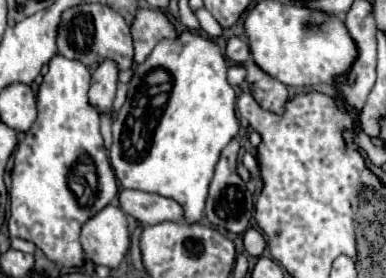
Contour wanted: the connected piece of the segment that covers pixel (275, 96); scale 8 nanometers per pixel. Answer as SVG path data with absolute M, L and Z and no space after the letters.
M249 60L247 68L247 82L249 82L249 90L253 94L253 98L271 112L283 114L283 104L287 100L287 88L285 84L281 84L277 78L269 76L267 72L263 72L253 60Z

